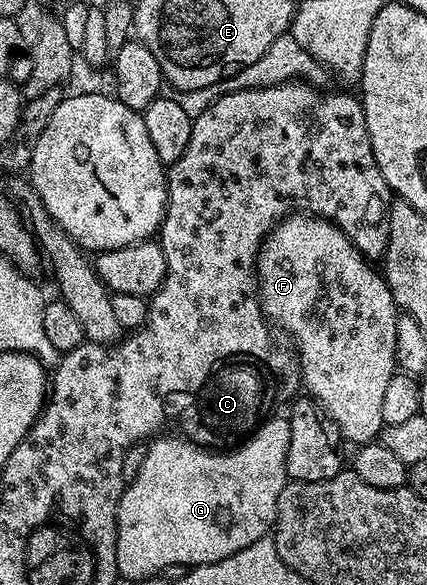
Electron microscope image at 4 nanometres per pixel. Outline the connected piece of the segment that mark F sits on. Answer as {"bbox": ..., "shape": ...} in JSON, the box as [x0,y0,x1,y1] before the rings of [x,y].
{"bbox":[255,212,400,444],"shape":[[[296,212],[278,222],[270,230],[263,243],[259,245],[259,253],[255,256],[255,273],[257,275],[257,289],[259,291],[259,306],[263,310],[263,317],[267,319],[272,327],[284,330],[291,337],[290,345],[297,355],[297,373],[302,385],[307,385],[306,393],[321,407],[324,414],[335,423],[340,435],[354,444],[366,444],[374,442],[382,435],[383,417],[381,416],[381,404],[385,401],[385,388],[389,380],[397,372],[395,361],[395,336],[397,320],[400,309],[395,305],[393,296],[387,287],[387,279],[383,277],[378,269],[375,270],[372,263],[361,253],[358,248],[347,239],[347,234],[341,232],[336,226],[328,222],[326,218],[317,218],[310,214]]]}

